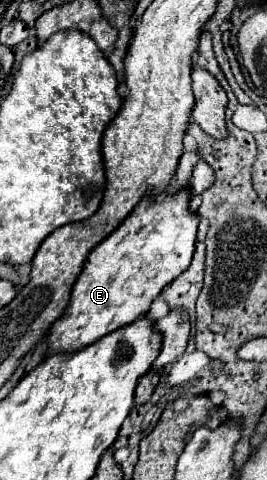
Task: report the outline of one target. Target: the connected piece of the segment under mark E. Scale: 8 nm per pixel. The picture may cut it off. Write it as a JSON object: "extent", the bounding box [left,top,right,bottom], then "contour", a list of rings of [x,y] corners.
{"extent":[45,190,199,356],"contour":[[[181,190],[175,196],[143,198],[133,214],[87,256],[69,306],[49,330],[45,356],[83,350],[83,346],[147,314],[159,292],[189,268],[195,252],[197,224],[199,216],[189,210],[189,190]]]}

